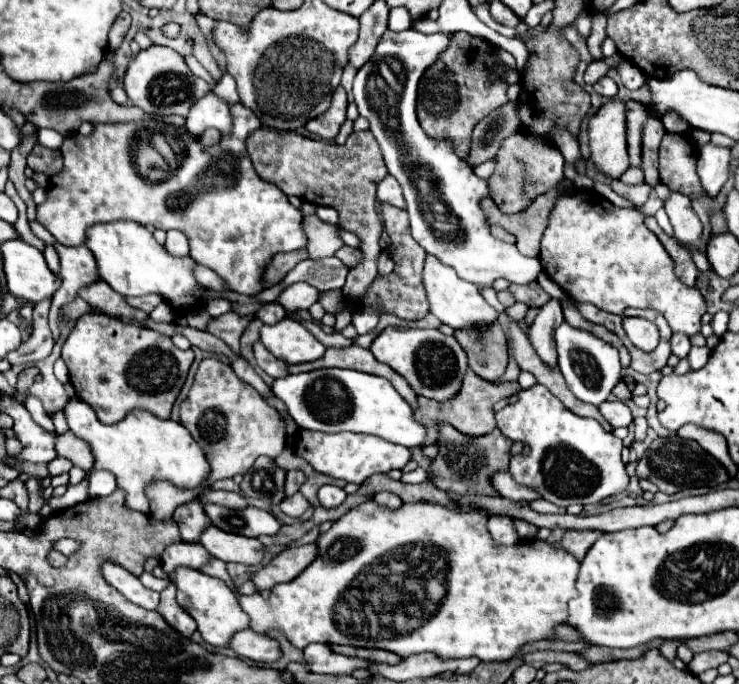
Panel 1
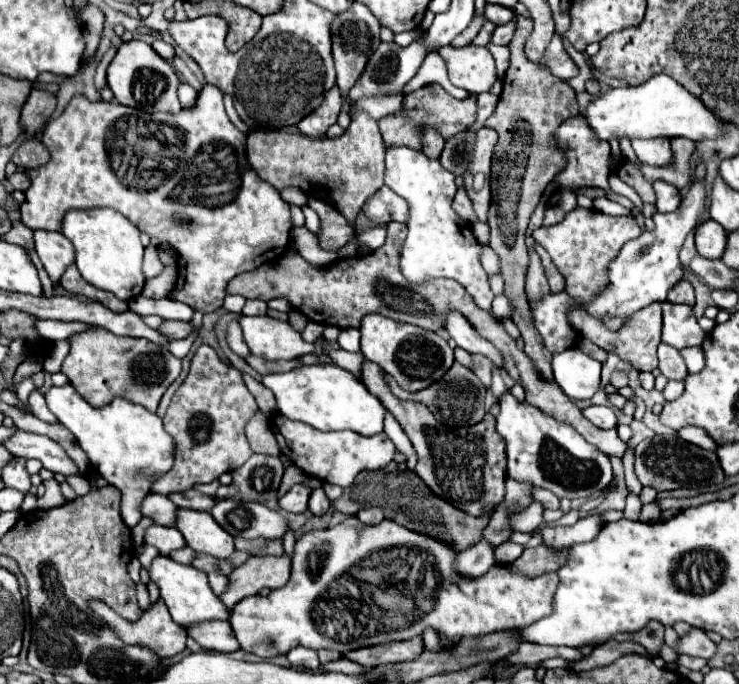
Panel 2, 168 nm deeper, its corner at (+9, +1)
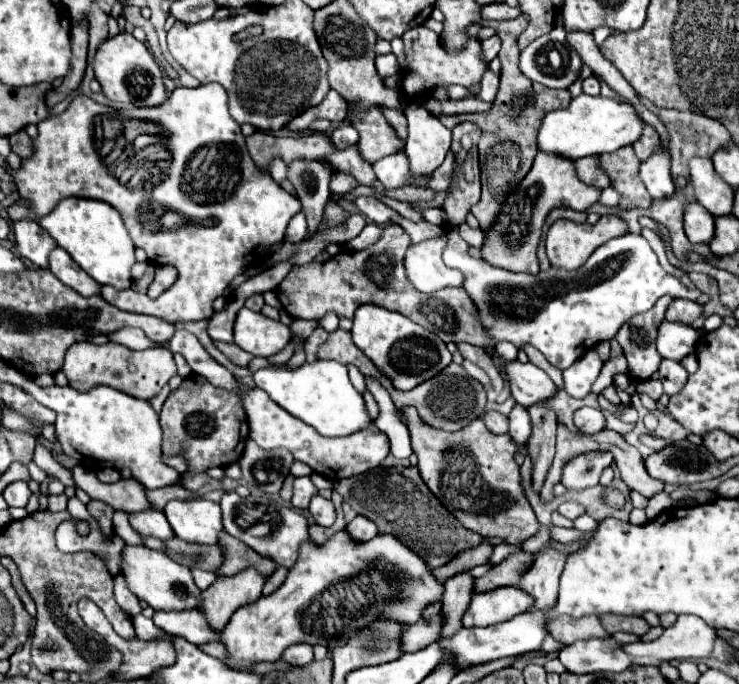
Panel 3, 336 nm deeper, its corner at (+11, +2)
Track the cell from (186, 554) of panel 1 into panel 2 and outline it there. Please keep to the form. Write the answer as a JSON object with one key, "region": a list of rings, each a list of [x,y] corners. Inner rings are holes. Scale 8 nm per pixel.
{"region":[[[154,525],[146,531],[144,541],[152,547],[156,547],[160,551],[160,555],[170,555],[176,549],[186,547],[186,541],[182,537],[182,533],[174,527],[162,527],[162,525]]]}

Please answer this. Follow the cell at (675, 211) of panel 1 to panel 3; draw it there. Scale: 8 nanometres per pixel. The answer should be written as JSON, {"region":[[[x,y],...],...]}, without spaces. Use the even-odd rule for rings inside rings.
{"region":[[[658,144],[656,152],[648,160],[642,162],[640,178],[654,200],[668,198],[674,194],[676,186],[670,174],[670,154],[664,150],[662,144]]]}

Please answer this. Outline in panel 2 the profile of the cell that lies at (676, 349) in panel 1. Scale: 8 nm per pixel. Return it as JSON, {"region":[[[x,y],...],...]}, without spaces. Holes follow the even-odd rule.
{"region":[[[660,343],[660,347],[658,347],[658,359],[660,359],[660,371],[668,379],[684,379],[688,375],[680,351],[674,349],[672,345],[662,345]]]}

